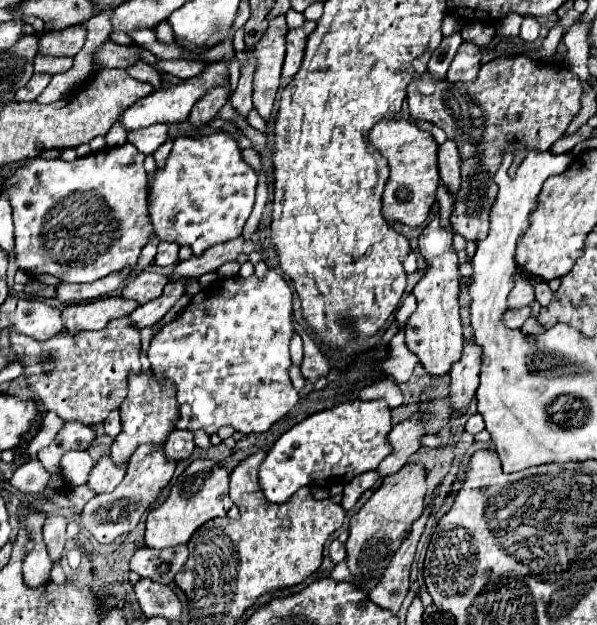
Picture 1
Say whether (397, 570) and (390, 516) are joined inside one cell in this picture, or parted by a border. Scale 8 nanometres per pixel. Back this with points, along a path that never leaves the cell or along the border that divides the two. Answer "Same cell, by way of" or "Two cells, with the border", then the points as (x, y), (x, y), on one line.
Two cells, with the border (368, 594), (380, 582), (392, 557), (410, 534), (412, 523), (424, 512), (426, 503)

